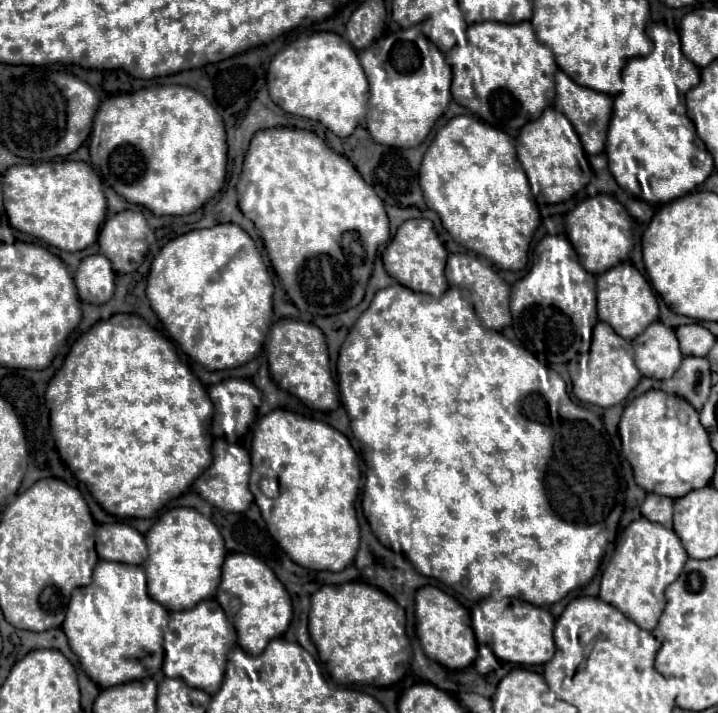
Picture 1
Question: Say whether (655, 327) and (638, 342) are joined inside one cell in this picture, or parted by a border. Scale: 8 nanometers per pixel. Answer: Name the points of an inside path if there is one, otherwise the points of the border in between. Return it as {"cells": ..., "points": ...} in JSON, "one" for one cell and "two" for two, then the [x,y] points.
{"cells":"one","points":[[646,335]]}

